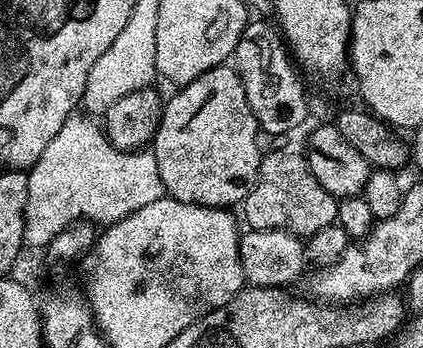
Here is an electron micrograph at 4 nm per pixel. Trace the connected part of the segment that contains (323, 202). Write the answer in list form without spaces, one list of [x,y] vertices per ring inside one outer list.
[[[274,150],[263,153],[258,179],[247,196],[245,225],[251,230],[287,230],[290,234],[309,236],[320,228],[335,225],[338,220],[339,199],[324,192],[320,180],[312,176],[305,157],[294,150]]]

